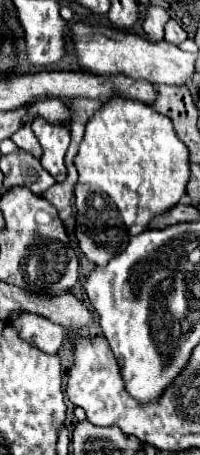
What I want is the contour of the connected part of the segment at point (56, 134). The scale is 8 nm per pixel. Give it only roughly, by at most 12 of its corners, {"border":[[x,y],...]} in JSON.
{"border":[[42,118],[32,130],[44,150],[42,168],[62,182],[66,178],[64,154],[70,144],[66,126]]}

